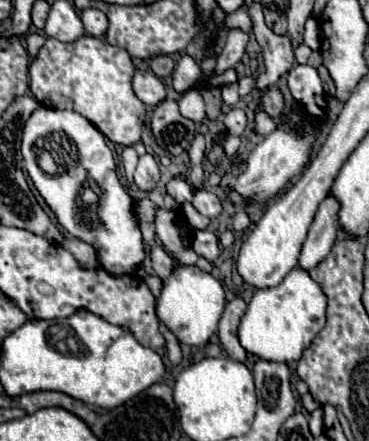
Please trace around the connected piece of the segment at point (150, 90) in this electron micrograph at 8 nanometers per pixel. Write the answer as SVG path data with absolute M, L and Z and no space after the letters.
M137 69L133 75L133 93L145 103L145 105L157 105L165 99L165 85L161 79L157 79L151 71Z

